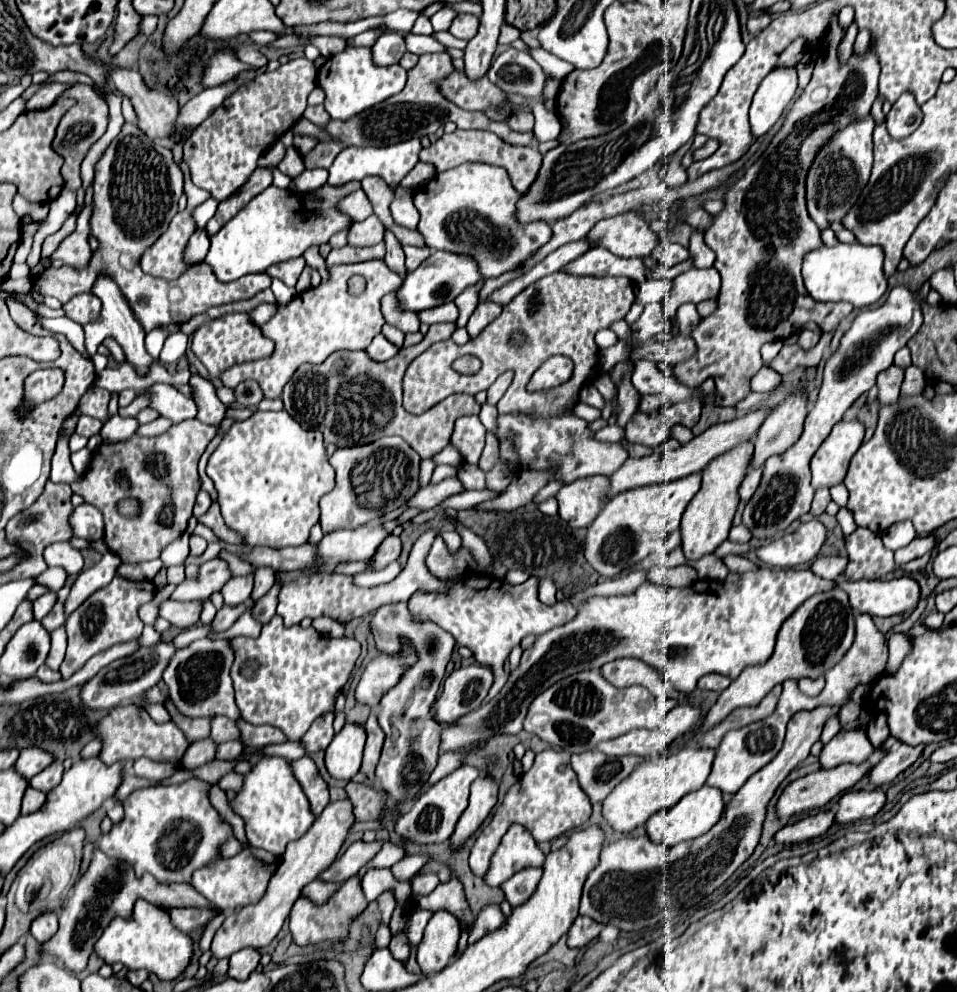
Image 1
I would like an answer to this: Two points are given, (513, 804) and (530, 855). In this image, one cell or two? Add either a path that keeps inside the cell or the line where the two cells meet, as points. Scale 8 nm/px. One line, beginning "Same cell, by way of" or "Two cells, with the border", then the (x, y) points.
Two cells, with the border (484, 878), (491, 867), (491, 858), (495, 855), (503, 836), (514, 823), (526, 826), (528, 833), (531, 833), (536, 843), (538, 843)

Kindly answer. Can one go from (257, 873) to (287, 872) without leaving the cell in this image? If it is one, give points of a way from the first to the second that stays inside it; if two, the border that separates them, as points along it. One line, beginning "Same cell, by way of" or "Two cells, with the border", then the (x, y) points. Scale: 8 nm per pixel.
Two cells, with the border (227, 913), (260, 902), (260, 899), (267, 893), (268, 883), (271, 881), (272, 875), (275, 875), (277, 871), (280, 857)

